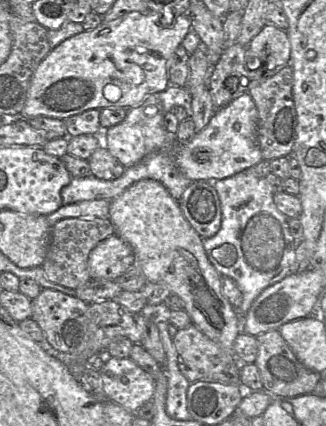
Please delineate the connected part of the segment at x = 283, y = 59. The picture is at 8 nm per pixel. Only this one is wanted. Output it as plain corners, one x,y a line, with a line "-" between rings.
267,23
246,46
246,57
258,57
261,65
247,72
250,81
267,79
289,65
291,44
286,31

